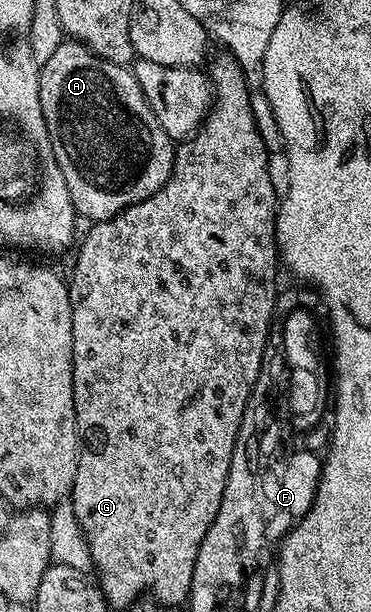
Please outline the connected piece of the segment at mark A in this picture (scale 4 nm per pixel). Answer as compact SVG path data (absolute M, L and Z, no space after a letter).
M64 40L53 56L50 56L49 60L40 65L39 99L41 100L41 112L45 120L45 128L49 128L49 140L53 144L53 156L61 168L61 176L65 176L65 184L69 188L69 196L73 200L76 215L80 219L91 218L87 220L90 220L92 223L107 222L113 216L117 216L127 206L144 202L146 198L156 194L169 180L171 169L175 163L176 143L165 132L165 128L161 128L161 124L157 124L157 116L153 116L153 108L149 108L149 104L137 84L134 73L128 67L118 66L109 60L98 58L91 49L87 46L82 46L80 42Z

